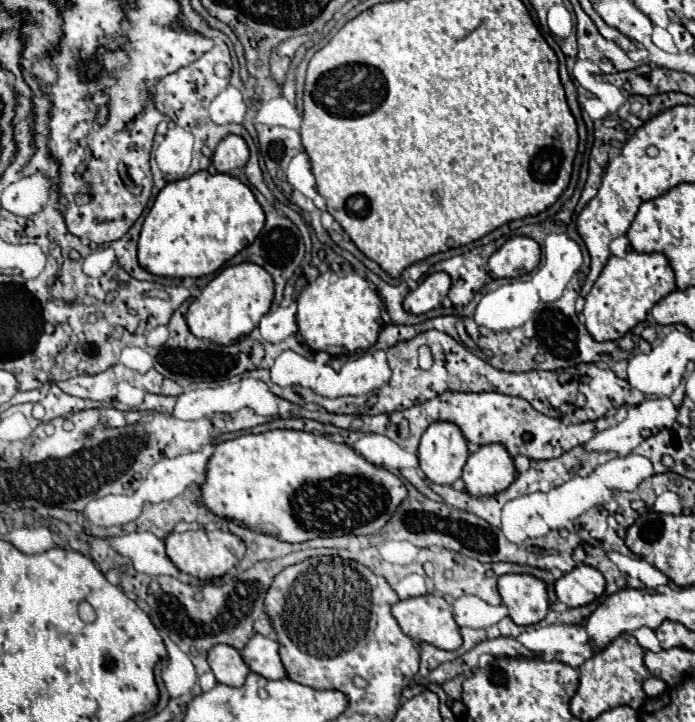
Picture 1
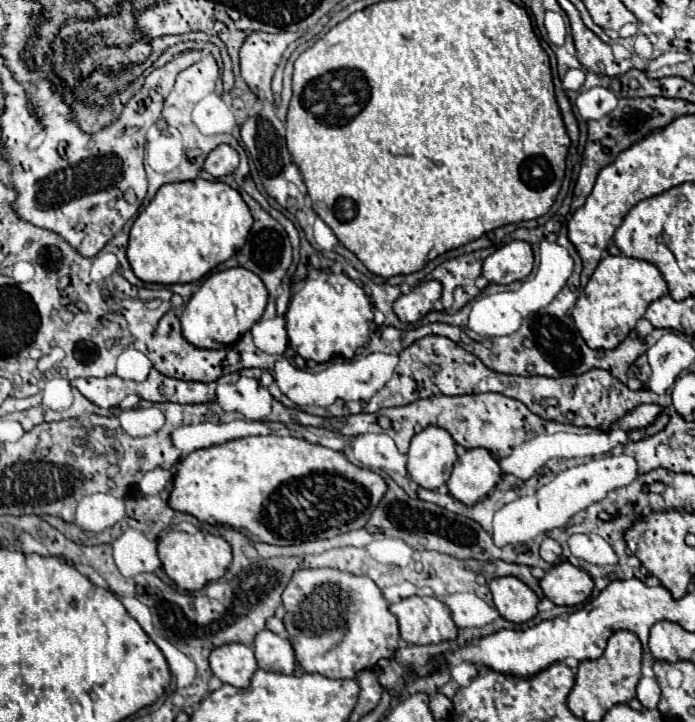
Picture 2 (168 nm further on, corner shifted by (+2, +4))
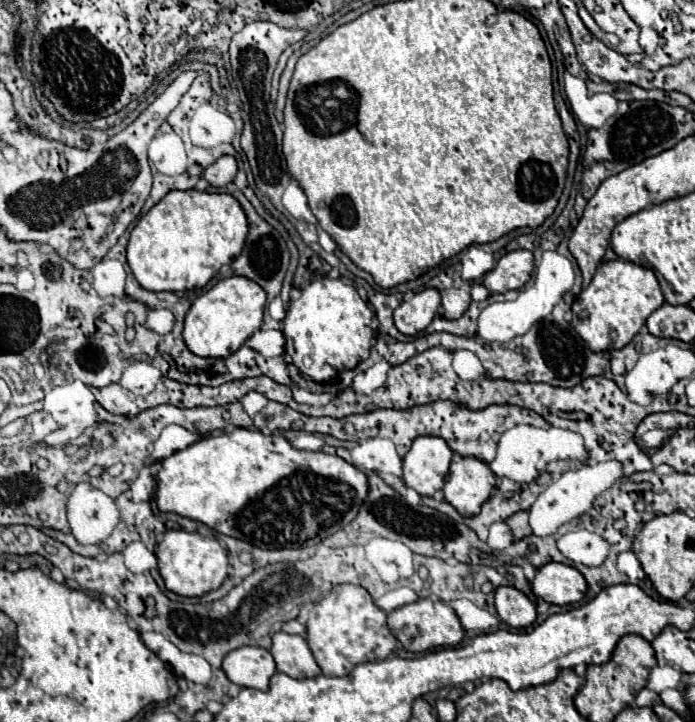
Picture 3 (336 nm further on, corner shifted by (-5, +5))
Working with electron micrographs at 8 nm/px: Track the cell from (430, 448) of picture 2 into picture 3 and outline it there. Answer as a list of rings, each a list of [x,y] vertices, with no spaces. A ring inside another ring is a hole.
[[[419,436],[403,458],[403,482],[421,496],[433,496],[443,488],[451,464],[451,448],[441,438]]]

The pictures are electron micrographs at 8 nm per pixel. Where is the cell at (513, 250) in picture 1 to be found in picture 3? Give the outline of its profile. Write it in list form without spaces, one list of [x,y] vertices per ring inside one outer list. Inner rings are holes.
[[[525,250],[505,254],[497,266],[485,274],[483,286],[491,294],[503,294],[507,290],[517,290],[525,286],[533,272],[533,254]]]

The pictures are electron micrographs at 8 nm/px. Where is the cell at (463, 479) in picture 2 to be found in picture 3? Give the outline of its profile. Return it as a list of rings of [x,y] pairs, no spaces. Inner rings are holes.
[[[459,458],[451,462],[443,486],[443,500],[449,502],[459,514],[479,514],[483,502],[495,488],[495,476],[489,466],[477,458]]]

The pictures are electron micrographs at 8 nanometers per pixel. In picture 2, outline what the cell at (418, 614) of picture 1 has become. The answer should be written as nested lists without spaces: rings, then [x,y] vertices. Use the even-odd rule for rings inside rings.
[[[408,597],[394,605],[390,611],[398,617],[400,637],[410,645],[442,643],[456,639],[456,625],[450,609],[436,597]]]

